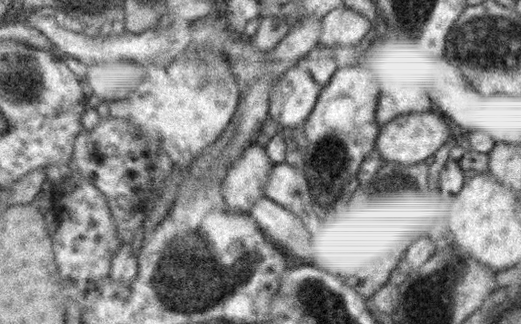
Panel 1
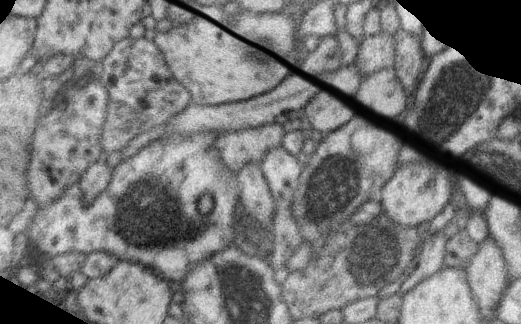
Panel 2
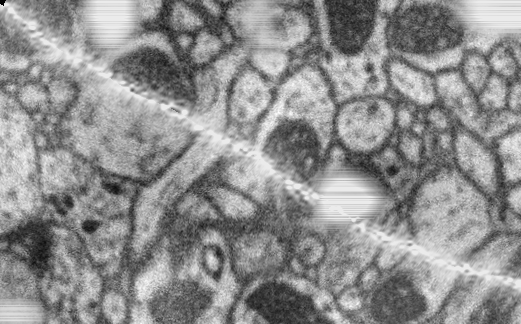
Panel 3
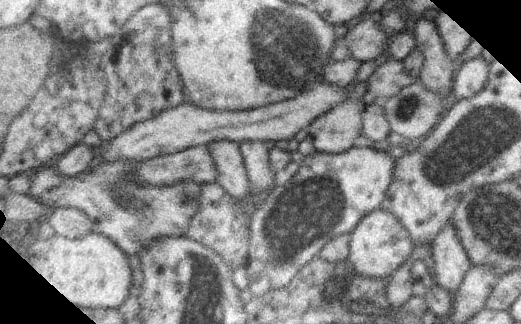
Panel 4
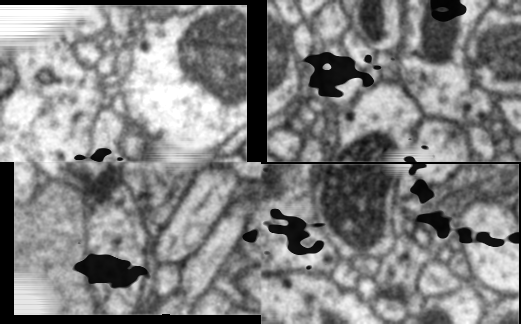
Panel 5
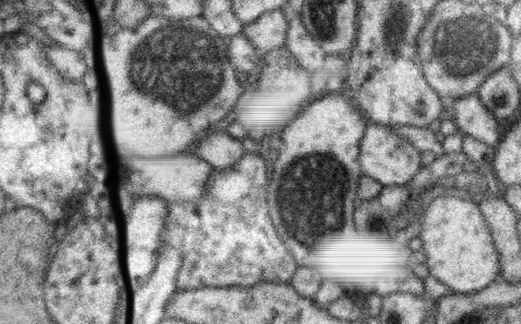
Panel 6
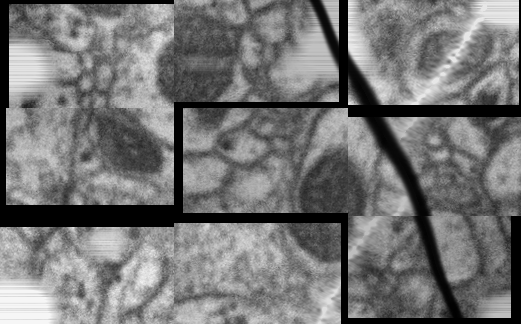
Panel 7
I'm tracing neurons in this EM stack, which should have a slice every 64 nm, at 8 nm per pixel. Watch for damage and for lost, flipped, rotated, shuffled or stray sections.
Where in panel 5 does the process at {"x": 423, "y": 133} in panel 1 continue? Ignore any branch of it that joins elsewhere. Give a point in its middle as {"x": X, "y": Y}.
{"x": 439, "y": 146}

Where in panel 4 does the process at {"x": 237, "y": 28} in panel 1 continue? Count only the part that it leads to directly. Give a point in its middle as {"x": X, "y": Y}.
{"x": 365, "y": 36}

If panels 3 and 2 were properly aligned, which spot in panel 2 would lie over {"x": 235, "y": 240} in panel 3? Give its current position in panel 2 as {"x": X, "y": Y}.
{"x": 233, "y": 206}

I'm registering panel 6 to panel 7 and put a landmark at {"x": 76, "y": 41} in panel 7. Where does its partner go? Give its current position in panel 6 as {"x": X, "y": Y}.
{"x": 72, "y": 38}

